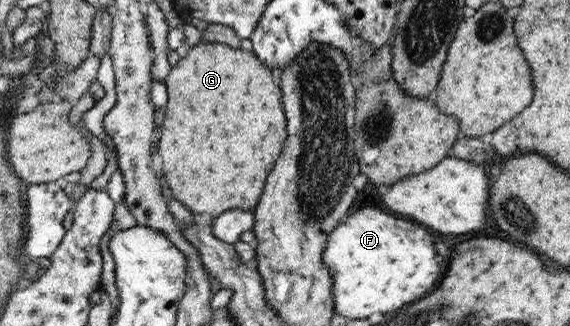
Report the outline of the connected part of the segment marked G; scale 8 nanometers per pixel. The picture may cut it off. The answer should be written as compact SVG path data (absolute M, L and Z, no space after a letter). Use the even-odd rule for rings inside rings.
M201 42L182 54L182 59L174 66L165 81L169 87L171 102L169 102L169 112L167 112L165 126L161 126L163 128L163 138L161 138L161 132L159 132L157 147L158 152L163 154L163 158L165 158L165 172L167 172L171 188L175 190L175 196L195 214L206 213L211 215L213 219L221 213L231 210L231 208L243 208L243 210L253 211L260 202L264 192L265 180L267 180L271 168L275 166L275 162L280 158L279 154L283 150L283 142L286 142L288 134L287 130L285 130L287 114L283 112L283 95L281 94L280 86L273 82L272 71L263 65L263 62L256 57L253 51L233 48L222 43Z

